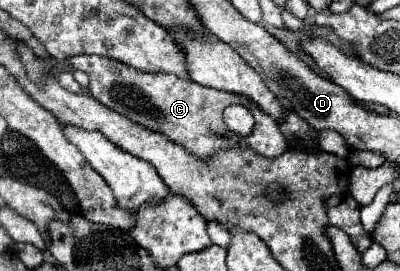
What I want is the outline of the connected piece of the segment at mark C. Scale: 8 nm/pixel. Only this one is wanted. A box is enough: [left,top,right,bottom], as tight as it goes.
[69,56,287,158]

